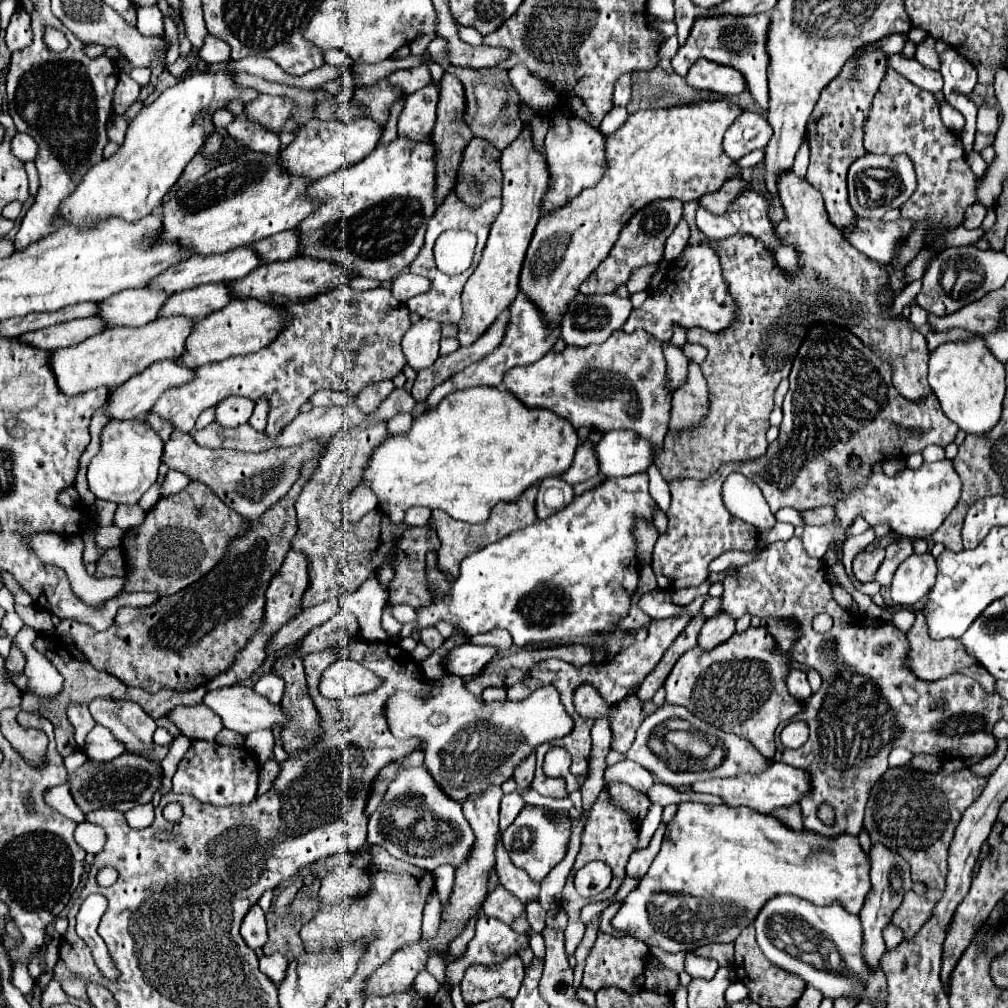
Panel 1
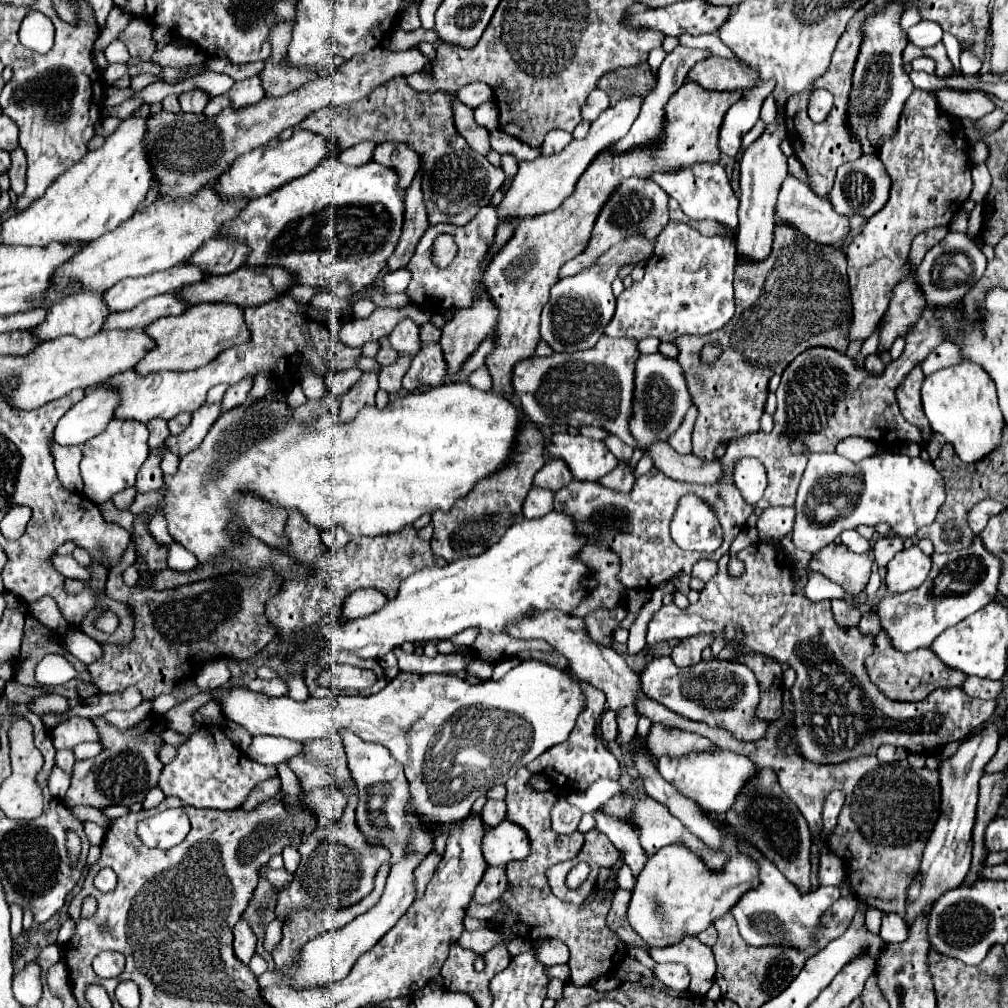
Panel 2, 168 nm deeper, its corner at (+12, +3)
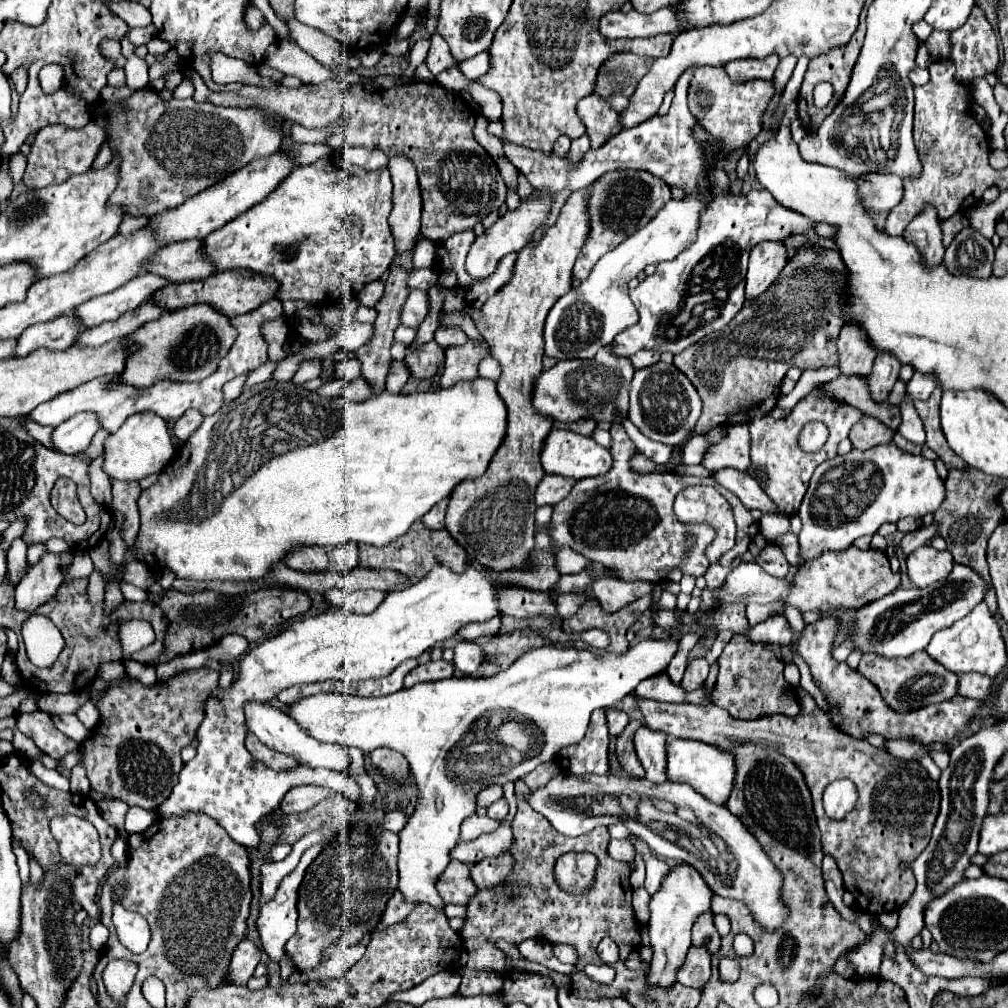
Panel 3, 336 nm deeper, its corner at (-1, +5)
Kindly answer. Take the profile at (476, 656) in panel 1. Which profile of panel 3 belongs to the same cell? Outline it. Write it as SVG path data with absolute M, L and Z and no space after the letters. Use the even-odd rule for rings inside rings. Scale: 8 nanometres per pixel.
M437 660L437 662L427 662L417 666L415 670L411 670L411 674L407 674L405 678L405 688L419 684L419 682L433 682L433 680L441 680L441 678L451 678L453 676L453 662L447 660Z

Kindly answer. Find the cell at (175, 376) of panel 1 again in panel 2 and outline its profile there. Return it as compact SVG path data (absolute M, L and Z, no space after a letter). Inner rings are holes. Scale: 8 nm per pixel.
M104 388L90 390L66 412L66 416L58 420L54 428L54 442L60 446L84 444L102 432L112 420L114 404L118 404L118 396L114 396L114 392L106 392Z

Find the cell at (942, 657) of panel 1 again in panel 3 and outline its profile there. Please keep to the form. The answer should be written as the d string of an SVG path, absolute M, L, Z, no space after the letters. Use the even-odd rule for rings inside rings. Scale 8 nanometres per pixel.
M915 652L907 658L883 658L881 654L865 654L857 670L875 686L879 686L883 700L897 712L911 712L929 704L951 700L959 686L959 676L935 662L925 652Z

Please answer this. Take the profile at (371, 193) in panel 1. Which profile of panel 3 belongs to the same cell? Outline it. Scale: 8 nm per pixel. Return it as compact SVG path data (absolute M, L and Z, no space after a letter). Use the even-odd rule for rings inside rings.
M323 158L311 166L299 166L299 170L293 170L261 204L211 232L203 242L219 270L249 268L259 274L269 274L279 282L279 300L301 298L311 304L331 306L341 298L357 296L389 268L395 256L395 238L389 226L391 210L393 182L389 168L377 172L353 164L343 168L337 164L337 158Z

